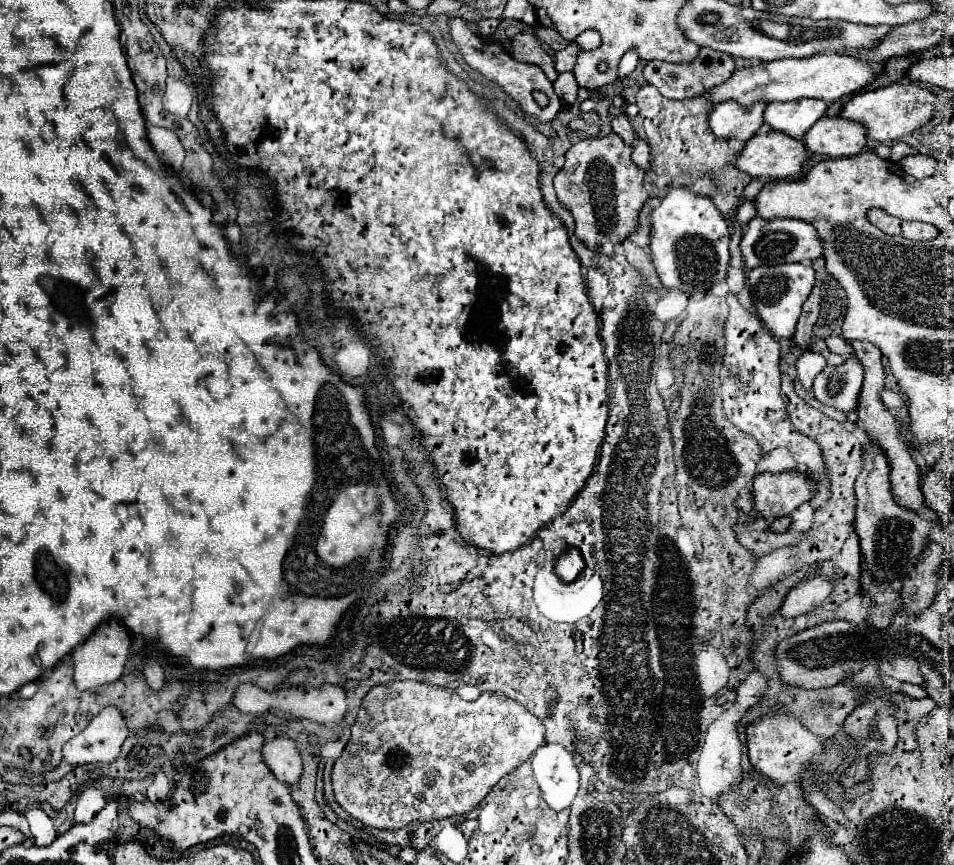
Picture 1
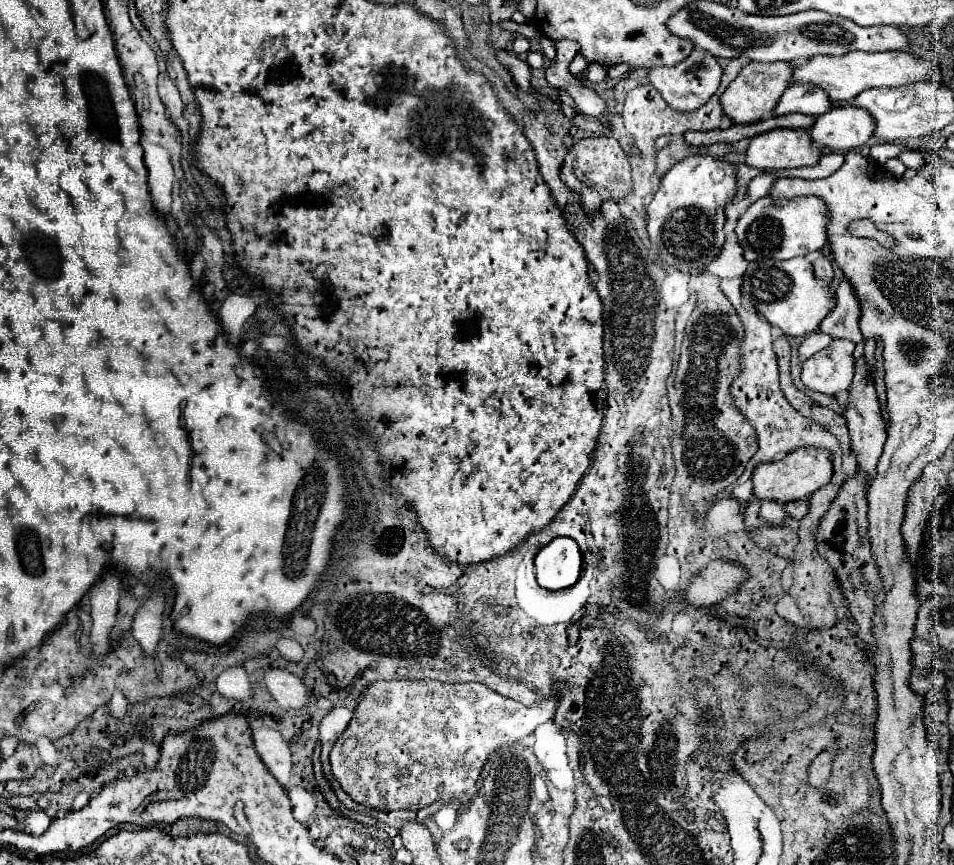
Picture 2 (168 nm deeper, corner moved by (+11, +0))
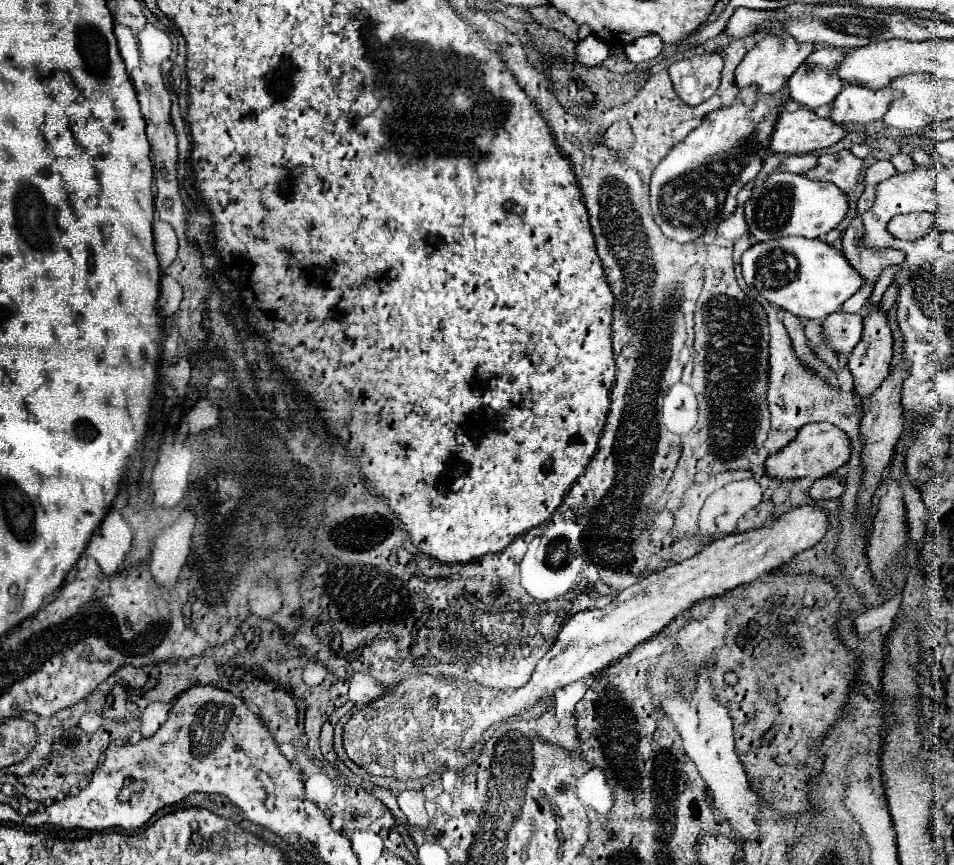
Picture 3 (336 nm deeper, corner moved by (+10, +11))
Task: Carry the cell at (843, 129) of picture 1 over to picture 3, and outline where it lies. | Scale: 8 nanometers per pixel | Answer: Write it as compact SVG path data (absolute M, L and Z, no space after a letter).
M845 84L833 102L831 118L837 124L869 124L883 118L897 96L893 88L871 90L857 84Z

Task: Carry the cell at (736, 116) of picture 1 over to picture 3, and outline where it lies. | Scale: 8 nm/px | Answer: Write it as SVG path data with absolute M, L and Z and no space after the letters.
M765 36L761 42L757 42L753 46L753 50L749 50L743 58L743 62L739 64L737 72L735 72L735 82L739 88L745 88L749 84L757 84L761 92L771 94L771 92L779 92L781 86L787 82L787 78L801 66L801 62L815 50L815 44L811 42L797 42L795 38L787 36Z

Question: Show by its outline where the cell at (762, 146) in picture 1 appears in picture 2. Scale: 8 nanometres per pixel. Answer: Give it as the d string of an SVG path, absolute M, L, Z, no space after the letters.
M772 129L752 137L744 153L744 163L760 171L772 171L816 165L818 157L820 151L804 129Z

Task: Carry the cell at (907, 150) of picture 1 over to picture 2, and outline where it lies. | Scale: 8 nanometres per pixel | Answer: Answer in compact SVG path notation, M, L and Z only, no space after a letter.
M902 151L902 153L898 155L898 159L900 159L908 169L914 169L914 167L924 165L924 155L918 153L918 151Z

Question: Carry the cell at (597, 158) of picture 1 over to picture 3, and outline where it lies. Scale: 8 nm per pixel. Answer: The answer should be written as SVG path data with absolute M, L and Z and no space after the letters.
M627 120L613 122L605 132L605 144L613 150L625 152L631 148L631 142L633 142L633 134L631 134L631 126Z

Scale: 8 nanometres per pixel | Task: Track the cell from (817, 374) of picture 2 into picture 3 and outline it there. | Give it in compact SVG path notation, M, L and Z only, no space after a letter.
M833 312L823 322L827 344L837 352L845 354L855 348L863 330L863 316L851 312Z

